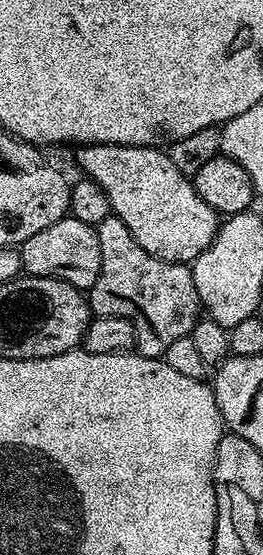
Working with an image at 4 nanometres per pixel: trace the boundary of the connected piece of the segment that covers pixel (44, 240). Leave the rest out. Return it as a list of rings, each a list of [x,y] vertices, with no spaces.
[[[73,216],[62,217],[57,223],[37,231],[19,249],[23,260],[22,272],[33,277],[61,279],[78,289],[89,291],[101,275],[101,243],[97,239],[97,228]]]

